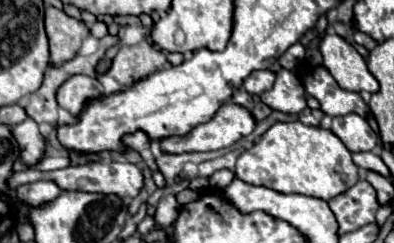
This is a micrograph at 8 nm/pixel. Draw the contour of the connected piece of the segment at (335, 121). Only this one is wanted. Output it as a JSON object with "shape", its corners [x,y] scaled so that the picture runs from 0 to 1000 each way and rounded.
{"shape":[[[883,465],[873,481],[838,481],[832,531],[853,547],[893,630],[944,621],[959,597],[959,556],[944,539],[934,498],[909,465]]]}

